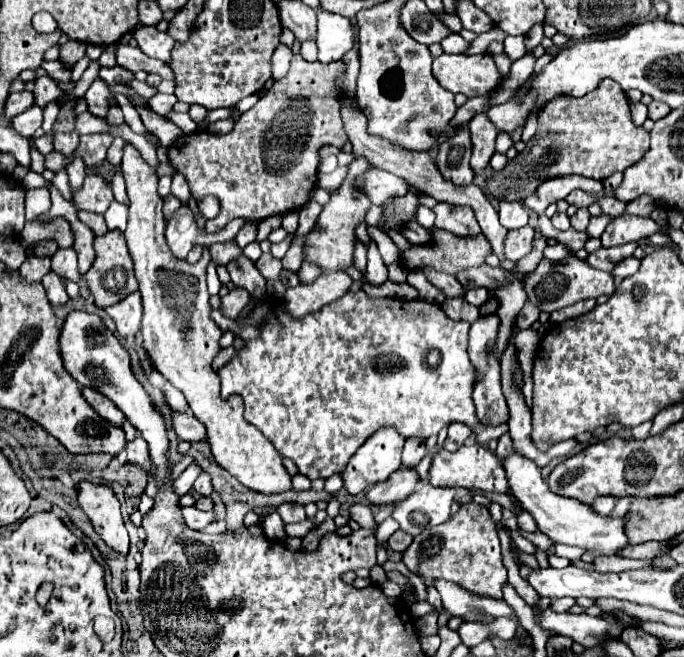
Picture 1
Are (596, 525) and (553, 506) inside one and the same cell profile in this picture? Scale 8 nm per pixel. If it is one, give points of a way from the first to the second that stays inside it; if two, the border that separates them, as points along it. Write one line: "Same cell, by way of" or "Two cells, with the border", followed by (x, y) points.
Same cell, by way of (572, 523)

